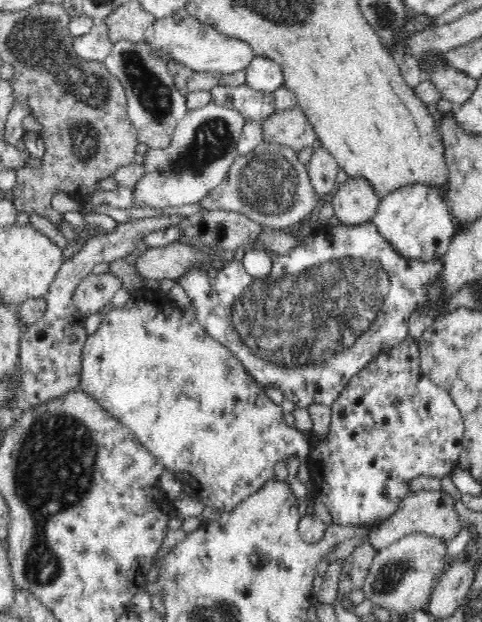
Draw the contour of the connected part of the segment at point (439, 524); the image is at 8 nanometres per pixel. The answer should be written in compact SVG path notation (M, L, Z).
M441 490L410 492L402 498L402 502L398 504L396 512L390 514L388 520L384 520L384 522L369 529L367 540L376 551L382 550L393 542L400 540L400 538L414 532L439 537L442 542L450 542L462 530L463 522L458 520L458 513L454 509L454 501L454 497L451 494Z

